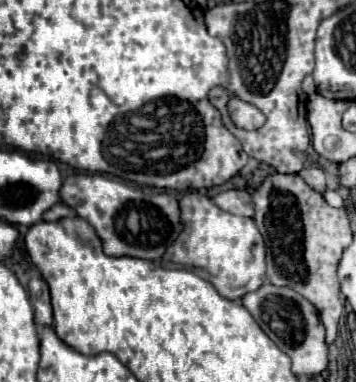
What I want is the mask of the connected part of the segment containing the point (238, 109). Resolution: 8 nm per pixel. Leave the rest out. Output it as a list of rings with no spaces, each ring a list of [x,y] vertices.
[[[231,96],[227,106],[229,106],[229,114],[233,116],[233,124],[237,128],[257,130],[257,128],[261,128],[265,124],[265,114],[259,108],[251,106],[249,102],[243,102],[241,98]]]

